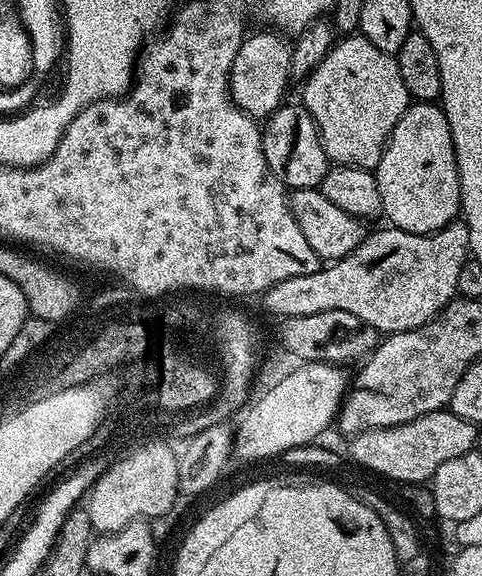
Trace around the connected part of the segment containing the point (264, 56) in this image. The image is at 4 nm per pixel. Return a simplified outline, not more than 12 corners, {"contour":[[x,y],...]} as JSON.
{"contour":[[277,30],[243,38],[230,98],[255,121],[287,98],[291,40]]}

